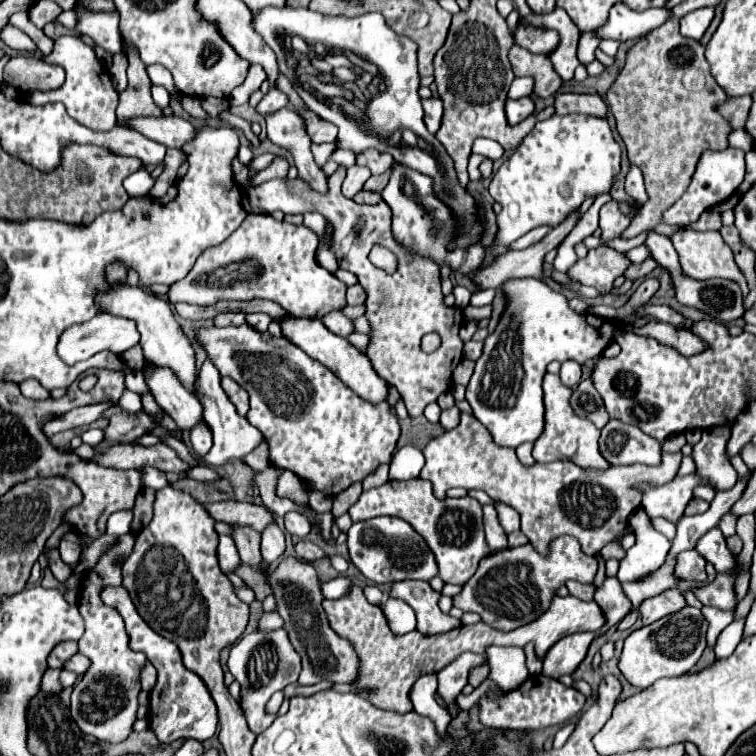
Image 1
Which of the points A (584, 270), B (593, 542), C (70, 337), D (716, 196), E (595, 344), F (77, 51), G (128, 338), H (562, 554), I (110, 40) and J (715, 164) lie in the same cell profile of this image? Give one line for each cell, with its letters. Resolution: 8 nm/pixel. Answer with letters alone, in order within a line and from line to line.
A
B
C G
D J
E
F
H
I

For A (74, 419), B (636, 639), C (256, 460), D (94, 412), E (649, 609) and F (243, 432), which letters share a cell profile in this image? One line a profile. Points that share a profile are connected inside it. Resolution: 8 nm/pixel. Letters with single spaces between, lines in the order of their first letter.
A D
B
C
E
F

